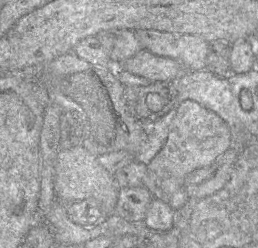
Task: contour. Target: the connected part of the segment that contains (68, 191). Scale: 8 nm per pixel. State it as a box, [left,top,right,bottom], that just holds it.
[55,146,119,214]

